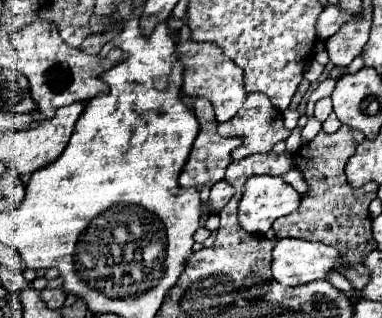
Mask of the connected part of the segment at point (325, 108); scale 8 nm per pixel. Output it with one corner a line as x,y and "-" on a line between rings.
320,98
320,100
316,102
316,106
314,106
314,116
316,116
320,122
324,122
330,112
332,112
332,102
330,102
330,98

